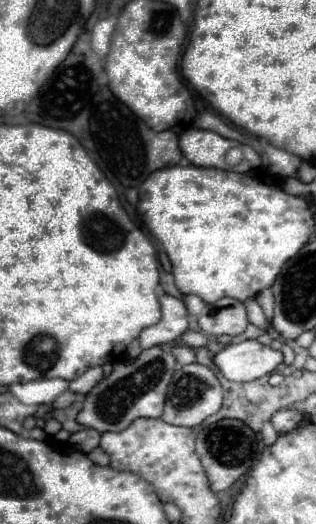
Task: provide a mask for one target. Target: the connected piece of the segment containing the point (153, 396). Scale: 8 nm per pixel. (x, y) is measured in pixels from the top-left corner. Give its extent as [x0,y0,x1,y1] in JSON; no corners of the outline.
[78,347,176,433]

